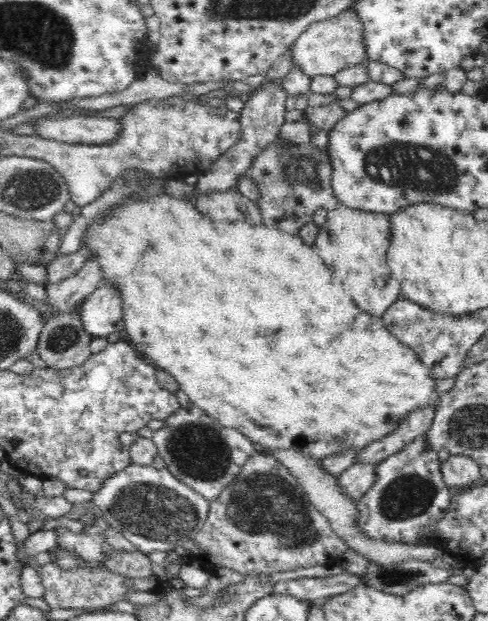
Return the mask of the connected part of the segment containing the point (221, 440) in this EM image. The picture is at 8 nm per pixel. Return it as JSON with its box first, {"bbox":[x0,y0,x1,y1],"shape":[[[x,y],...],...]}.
{"bbox":[152,404,260,499],"shape":[[[192,404],[188,408],[181,407],[176,414],[166,419],[166,428],[158,429],[153,433],[152,439],[157,445],[159,457],[166,461],[166,467],[182,482],[202,492],[208,499],[217,497],[227,484],[230,484],[242,470],[242,465],[260,448],[254,444],[244,433],[234,427],[219,425],[214,419],[206,416],[199,408]]]}

